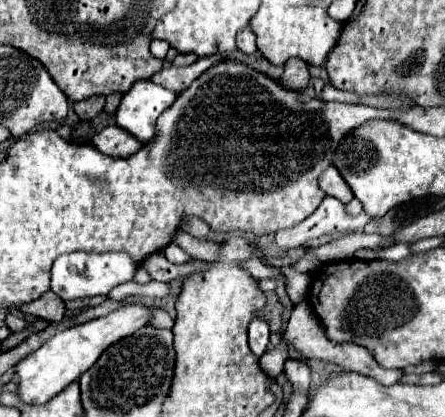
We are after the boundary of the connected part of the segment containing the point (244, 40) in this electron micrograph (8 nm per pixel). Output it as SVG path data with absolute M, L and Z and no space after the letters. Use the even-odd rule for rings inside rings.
M246 27L246 31L240 31L236 41L238 41L238 49L240 49L244 55L252 55L252 53L258 51L258 47L256 47L256 37L254 37L254 33L250 31L250 27Z

